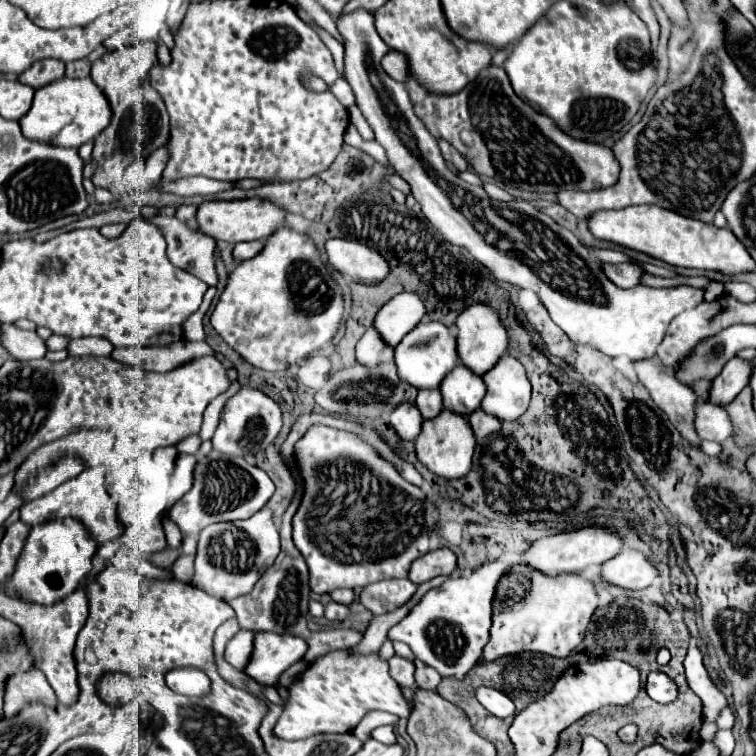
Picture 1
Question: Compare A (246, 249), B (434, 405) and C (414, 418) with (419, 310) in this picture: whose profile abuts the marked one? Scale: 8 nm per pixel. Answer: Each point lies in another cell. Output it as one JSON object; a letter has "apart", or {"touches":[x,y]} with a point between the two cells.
{"A":"apart","B":"apart","C":"apart"}

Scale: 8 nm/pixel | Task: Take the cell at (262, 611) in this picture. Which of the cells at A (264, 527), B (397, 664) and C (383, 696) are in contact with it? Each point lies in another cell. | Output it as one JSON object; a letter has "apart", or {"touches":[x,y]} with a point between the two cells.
{"A":{"touches":[265,569]},"B":"apart","C":{"touches":[331,651]}}

